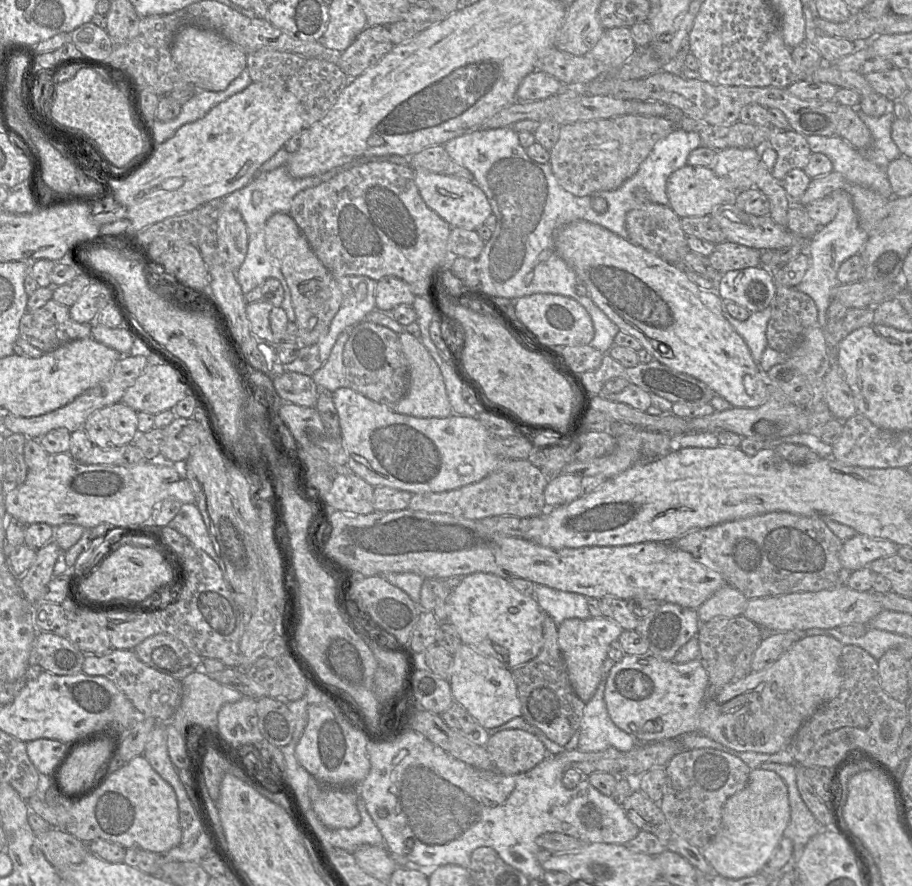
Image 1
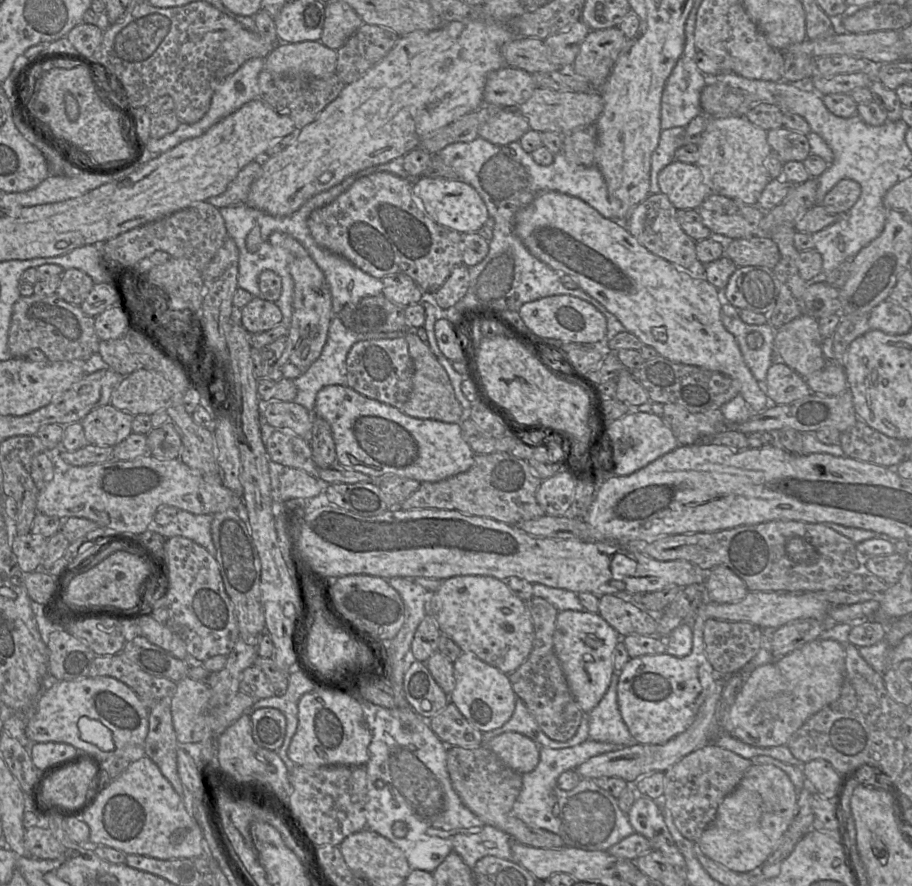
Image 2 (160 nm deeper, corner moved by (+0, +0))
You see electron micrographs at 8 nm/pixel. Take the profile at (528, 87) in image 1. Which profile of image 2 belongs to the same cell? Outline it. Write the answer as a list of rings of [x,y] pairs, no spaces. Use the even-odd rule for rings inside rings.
[[[506,65],[488,74],[483,104],[518,109],[531,97],[536,88],[531,73]]]

